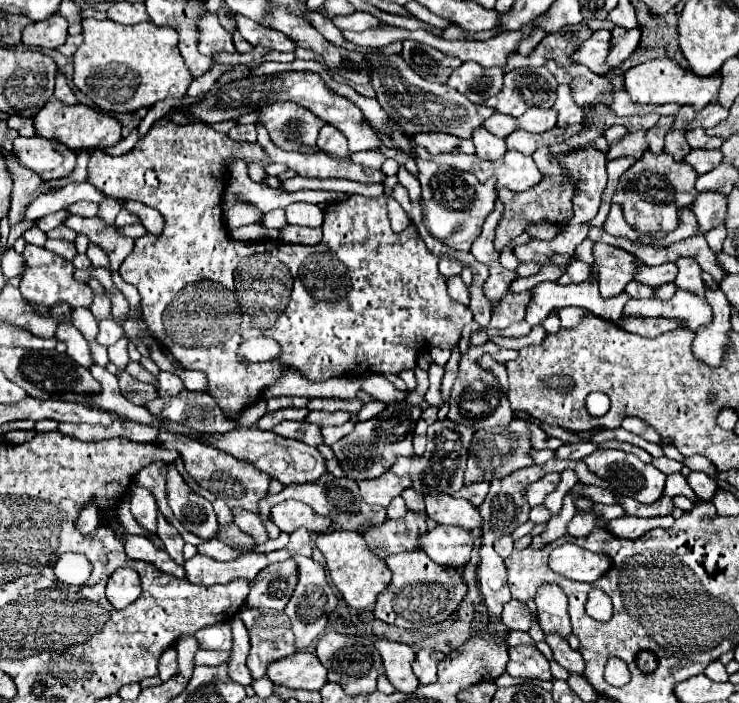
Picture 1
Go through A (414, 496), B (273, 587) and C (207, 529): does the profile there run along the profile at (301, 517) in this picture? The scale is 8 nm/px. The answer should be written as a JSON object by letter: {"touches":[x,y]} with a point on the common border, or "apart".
{"A":"apart","B":"apart","C":"apart"}

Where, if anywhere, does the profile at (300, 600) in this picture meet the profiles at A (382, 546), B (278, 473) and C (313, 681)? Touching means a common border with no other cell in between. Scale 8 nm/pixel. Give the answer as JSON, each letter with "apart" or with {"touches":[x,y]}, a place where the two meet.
{"A":"apart","B":"apart","C":{"touches":[303,650]}}

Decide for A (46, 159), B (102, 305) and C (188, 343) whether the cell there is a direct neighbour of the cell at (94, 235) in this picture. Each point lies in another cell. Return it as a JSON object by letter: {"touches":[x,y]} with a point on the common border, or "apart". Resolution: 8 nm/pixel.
{"A":"apart","B":"apart","C":{"touches":[128,255]}}

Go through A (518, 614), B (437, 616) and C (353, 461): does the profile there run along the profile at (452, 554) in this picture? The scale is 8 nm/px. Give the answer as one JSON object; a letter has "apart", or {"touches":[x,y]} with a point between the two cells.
{"A":"apart","B":{"touches":[434,561]},"C":"apart"}

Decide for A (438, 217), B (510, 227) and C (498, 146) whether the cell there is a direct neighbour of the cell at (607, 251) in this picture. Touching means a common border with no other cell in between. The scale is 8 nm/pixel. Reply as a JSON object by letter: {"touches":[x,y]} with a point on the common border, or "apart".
{"A":"apart","B":"apart","C":"apart"}

